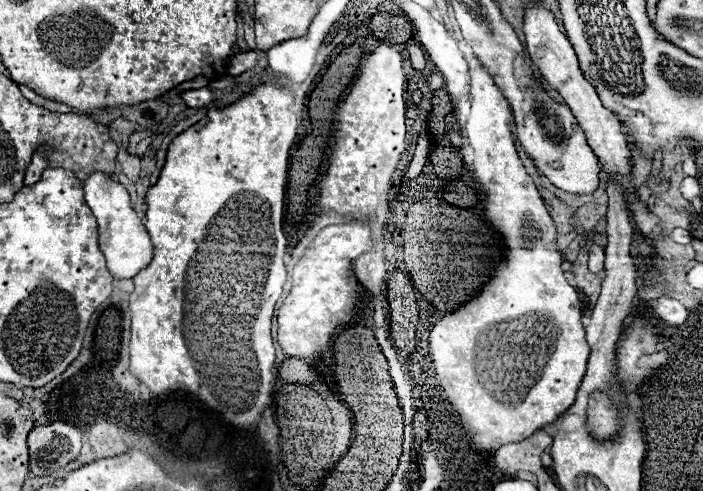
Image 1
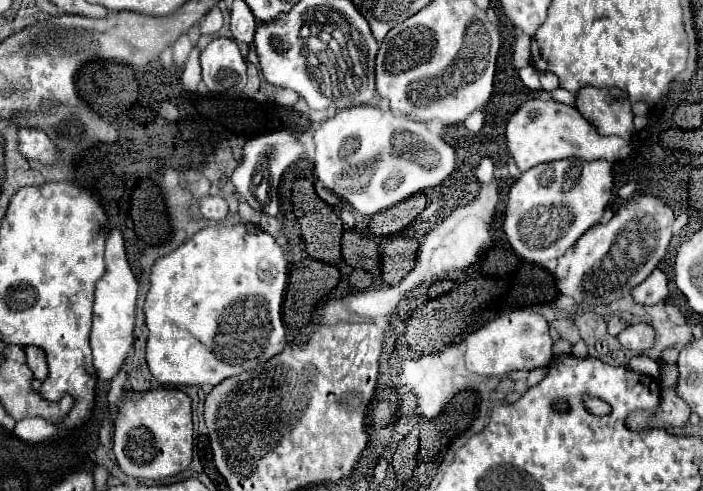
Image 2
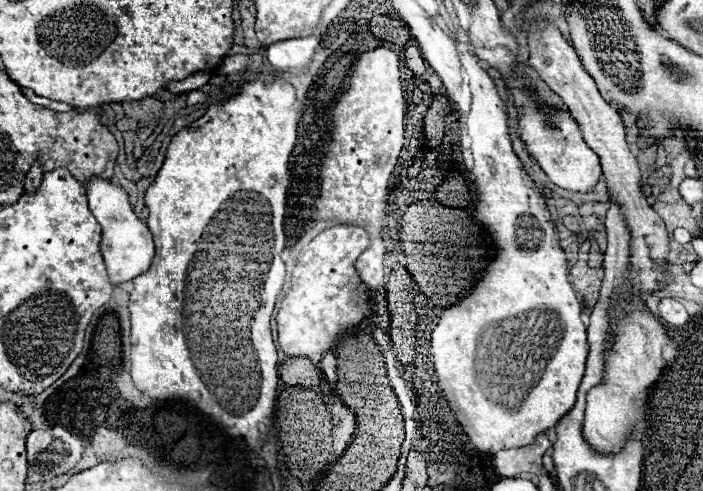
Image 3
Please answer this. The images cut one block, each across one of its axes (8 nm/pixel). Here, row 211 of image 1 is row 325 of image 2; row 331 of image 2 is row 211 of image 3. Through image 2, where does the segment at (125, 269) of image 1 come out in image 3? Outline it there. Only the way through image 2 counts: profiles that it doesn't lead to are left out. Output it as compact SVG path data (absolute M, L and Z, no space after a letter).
M92 178L90 184L86 186L86 196L88 196L88 206L92 210L92 214L96 216L98 224L102 226L102 256L108 268L108 276L112 280L112 284L120 284L120 282L128 282L134 276L146 272L152 264L154 258L154 242L152 242L152 234L148 232L146 224L134 214L130 202L128 202L128 194L104 180L104 178Z

